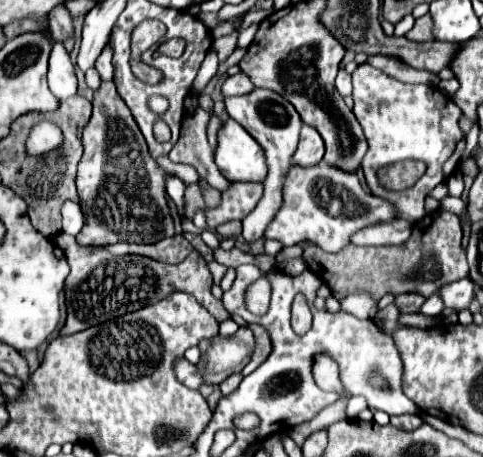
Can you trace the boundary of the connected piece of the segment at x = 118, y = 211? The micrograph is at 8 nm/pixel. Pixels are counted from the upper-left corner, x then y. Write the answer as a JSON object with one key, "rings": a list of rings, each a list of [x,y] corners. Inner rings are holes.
{"rings":[[[113,80],[101,82],[99,90],[95,90],[93,116],[83,128],[83,148],[85,152],[77,172],[77,190],[85,214],[85,226],[77,234],[79,246],[117,244],[125,240],[153,244],[175,236],[165,190],[165,182],[173,174],[157,166],[157,162],[149,156],[147,142],[133,114],[127,110],[127,104],[119,98]],[[97,212],[101,212],[101,218]]]}

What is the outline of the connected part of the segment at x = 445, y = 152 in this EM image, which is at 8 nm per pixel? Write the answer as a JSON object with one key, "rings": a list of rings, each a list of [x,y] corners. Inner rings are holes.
{"rings":[[[361,64],[353,72],[353,114],[357,116],[365,138],[369,142],[369,150],[363,160],[365,182],[375,196],[387,198],[399,206],[399,214],[405,220],[421,220],[425,216],[425,196],[437,184],[445,182],[455,168],[459,166],[467,140],[463,130],[459,130],[461,110],[445,96],[439,88],[429,84],[403,84],[383,70],[373,68],[371,64]],[[399,160],[423,160],[427,164],[427,172],[417,180],[415,186],[405,190],[387,190],[381,186],[377,172],[389,164]]]}

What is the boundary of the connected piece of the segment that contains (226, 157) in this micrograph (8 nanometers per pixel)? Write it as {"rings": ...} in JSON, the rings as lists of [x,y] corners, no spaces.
{"rings":[[[231,118],[219,130],[215,162],[221,174],[231,182],[263,182],[267,178],[263,148]]]}

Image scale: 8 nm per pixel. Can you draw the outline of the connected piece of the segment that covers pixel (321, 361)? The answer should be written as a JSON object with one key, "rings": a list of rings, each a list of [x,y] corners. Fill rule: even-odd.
{"rings":[[[317,354],[315,362],[313,362],[313,378],[317,382],[317,386],[321,388],[335,388],[335,390],[343,390],[341,382],[339,382],[339,368],[337,362],[333,362],[327,354]]]}

